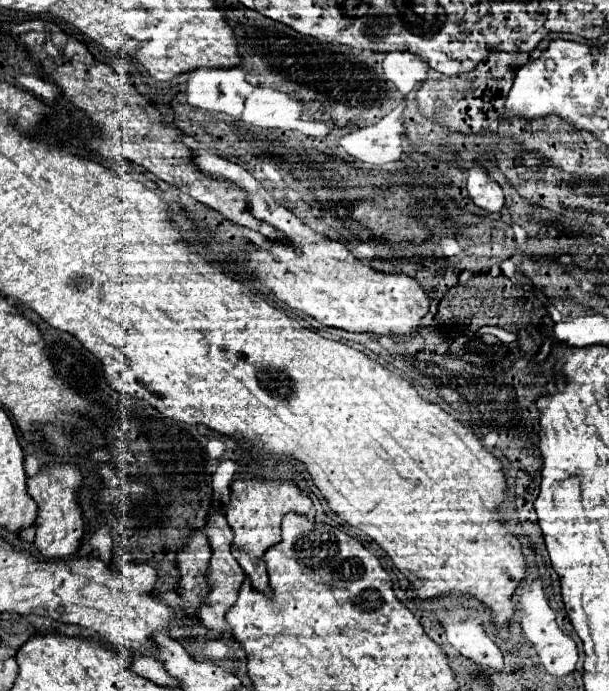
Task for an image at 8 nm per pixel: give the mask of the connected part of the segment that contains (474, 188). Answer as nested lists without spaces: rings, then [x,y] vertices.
[[[473,166],[469,170],[467,190],[469,190],[469,198],[473,200],[473,204],[483,208],[485,212],[493,214],[503,208],[501,186],[495,180],[491,180],[491,176],[481,166]]]

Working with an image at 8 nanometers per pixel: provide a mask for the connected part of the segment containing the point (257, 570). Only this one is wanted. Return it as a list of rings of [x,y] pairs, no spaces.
[[[255,566],[251,568],[251,586],[263,594],[271,594],[271,588],[269,588],[269,580],[267,580],[267,572],[265,572],[265,566]]]

